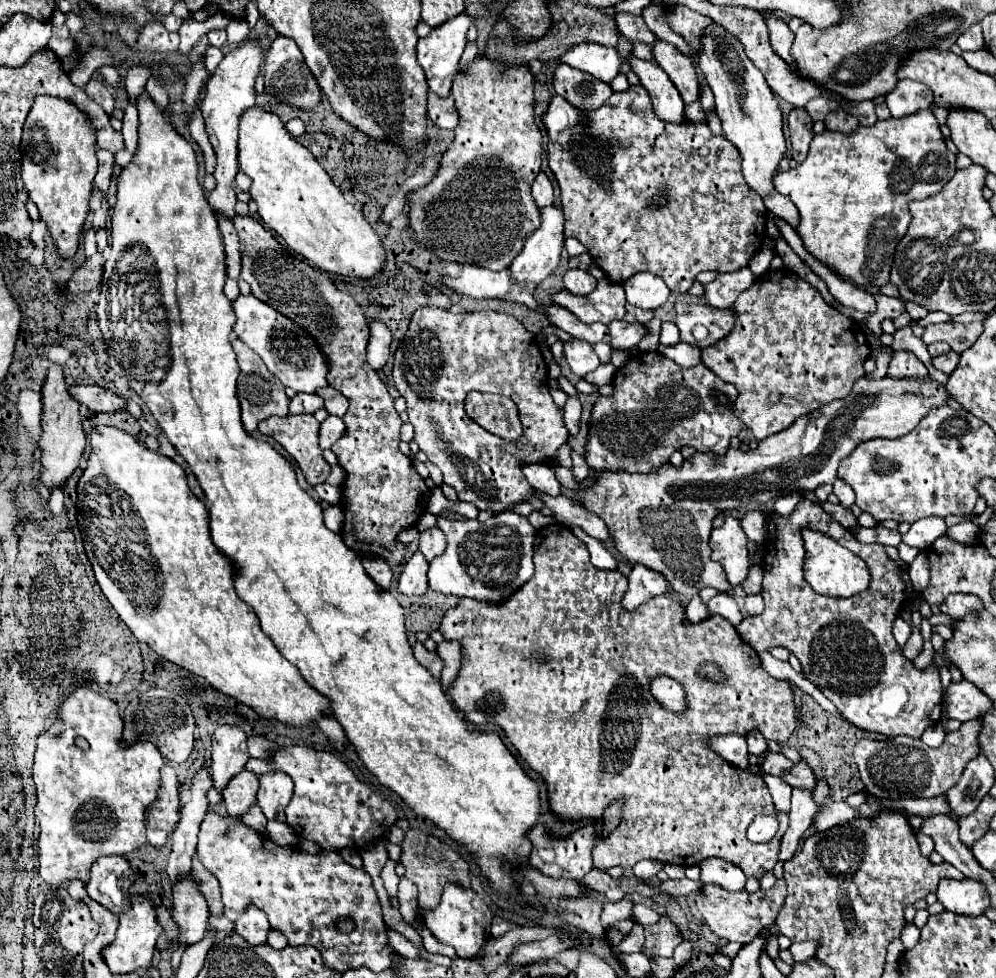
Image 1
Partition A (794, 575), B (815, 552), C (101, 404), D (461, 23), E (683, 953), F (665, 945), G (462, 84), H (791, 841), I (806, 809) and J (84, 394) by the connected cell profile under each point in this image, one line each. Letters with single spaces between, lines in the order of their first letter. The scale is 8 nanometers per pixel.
A
B
C J
D
E
F
G
H I

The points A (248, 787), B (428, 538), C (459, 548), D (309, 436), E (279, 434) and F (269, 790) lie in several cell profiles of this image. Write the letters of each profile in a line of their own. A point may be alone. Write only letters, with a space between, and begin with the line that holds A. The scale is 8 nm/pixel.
A
B
C
D E
F

